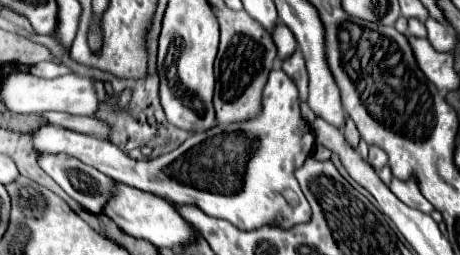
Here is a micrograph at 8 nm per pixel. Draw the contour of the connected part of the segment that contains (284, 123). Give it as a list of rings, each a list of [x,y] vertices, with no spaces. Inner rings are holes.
[[[275,67],[263,91],[263,111],[259,117],[193,133],[181,147],[153,159],[133,159],[107,139],[81,135],[57,125],[35,131],[33,143],[41,153],[67,153],[123,185],[157,193],[179,205],[195,205],[211,217],[227,219],[235,227],[251,231],[265,223],[277,221],[283,227],[293,227],[311,219],[311,207],[293,177],[293,171],[307,157],[309,139],[313,139],[309,133],[303,133],[305,127],[301,125],[297,87]]]

